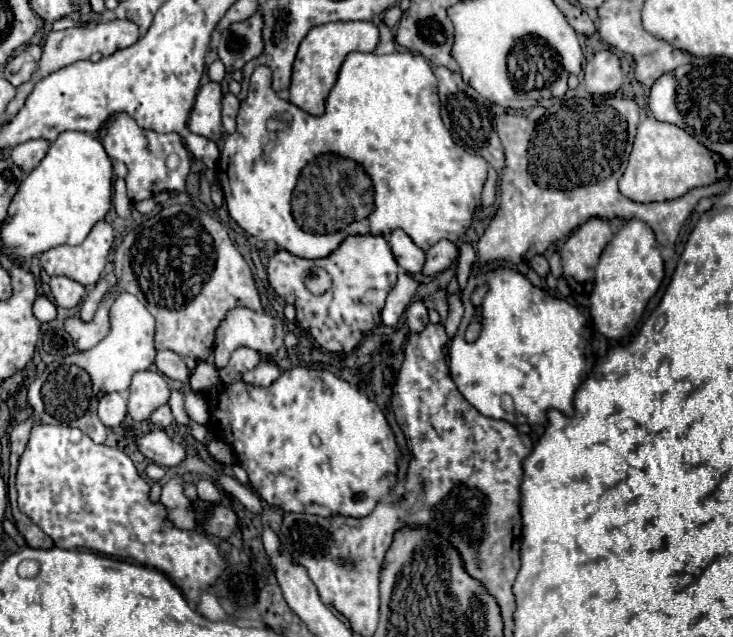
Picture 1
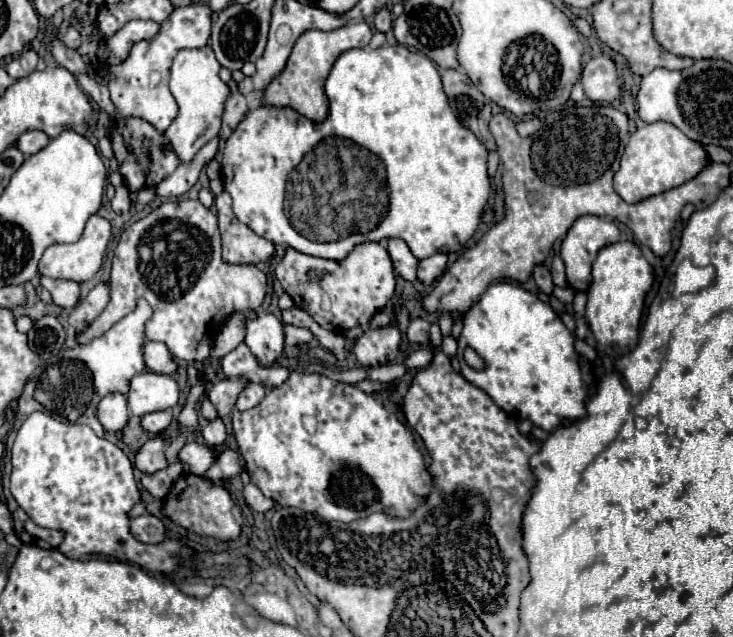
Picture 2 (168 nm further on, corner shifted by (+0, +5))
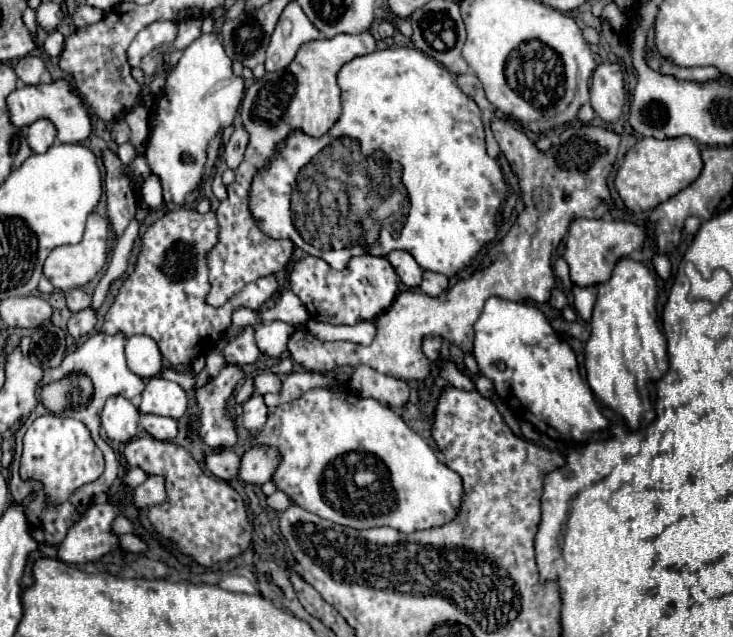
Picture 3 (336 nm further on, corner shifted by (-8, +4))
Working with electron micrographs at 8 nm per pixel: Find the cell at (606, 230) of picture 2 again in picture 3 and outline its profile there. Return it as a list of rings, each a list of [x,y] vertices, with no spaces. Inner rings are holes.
[[[574,219],[564,243],[564,259],[570,267],[570,279],[580,285],[596,285],[610,279],[614,265],[630,257],[632,251],[642,249],[646,233],[640,225],[628,221],[604,221],[604,219]]]

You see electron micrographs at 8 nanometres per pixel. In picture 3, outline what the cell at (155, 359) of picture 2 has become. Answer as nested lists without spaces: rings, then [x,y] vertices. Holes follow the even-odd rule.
[[[134,335],[126,339],[126,361],[132,373],[136,373],[142,379],[156,377],[162,369],[160,351],[154,343],[154,339],[148,339],[148,335]]]

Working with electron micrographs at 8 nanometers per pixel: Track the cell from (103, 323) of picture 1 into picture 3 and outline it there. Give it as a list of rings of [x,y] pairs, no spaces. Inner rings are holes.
[[[182,207],[182,209],[168,211],[152,227],[148,227],[148,231],[142,235],[142,249],[140,249],[136,267],[134,267],[132,275],[128,275],[126,281],[122,283],[114,305],[106,313],[102,333],[106,333],[106,335],[122,333],[124,337],[148,335],[158,343],[160,355],[172,367],[190,365],[192,359],[198,357],[198,353],[206,355],[210,351],[210,345],[212,345],[212,335],[214,335],[214,347],[216,347],[216,343],[222,339],[222,333],[228,329],[232,313],[234,313],[236,307],[260,309],[278,289],[276,277],[266,275],[266,277],[260,277],[254,283],[248,283],[240,293],[236,293],[232,299],[228,299],[228,303],[224,303],[222,307],[218,307],[218,309],[208,307],[204,303],[204,295],[208,293],[208,267],[206,267],[204,259],[206,259],[206,253],[216,245],[216,239],[218,239],[218,227],[216,227],[216,215],[212,211],[200,215],[194,209]]]

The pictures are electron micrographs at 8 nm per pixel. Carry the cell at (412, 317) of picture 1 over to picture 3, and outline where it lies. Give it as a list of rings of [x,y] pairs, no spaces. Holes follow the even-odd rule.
[[[426,339],[422,349],[424,349],[424,353],[426,353],[426,357],[428,357],[430,361],[438,361],[438,357],[440,357],[440,347],[442,347],[440,339]]]

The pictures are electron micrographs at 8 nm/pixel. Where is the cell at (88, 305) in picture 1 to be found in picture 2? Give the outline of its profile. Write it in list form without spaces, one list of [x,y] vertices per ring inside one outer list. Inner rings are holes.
[[[98,282],[88,292],[88,296],[82,302],[78,302],[78,306],[72,310],[68,318],[70,326],[74,326],[76,330],[84,330],[92,320],[96,320],[104,312],[108,302],[110,302],[110,284]]]

